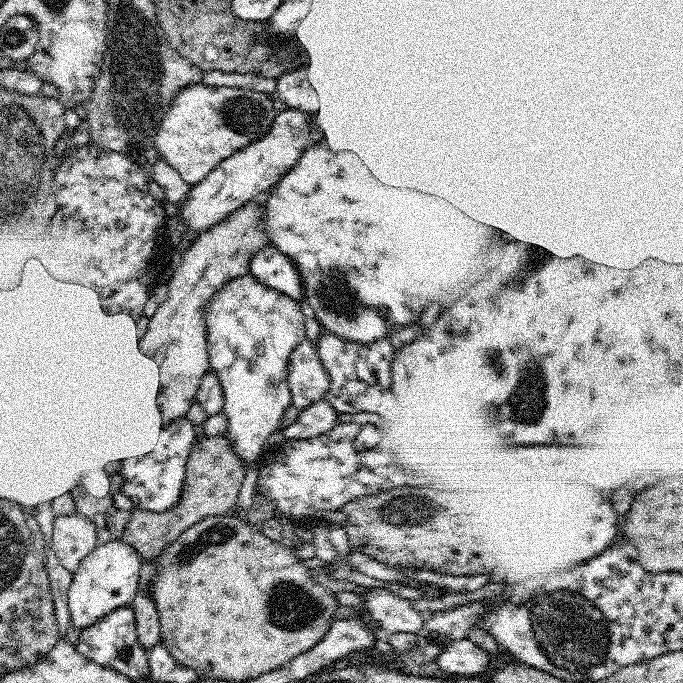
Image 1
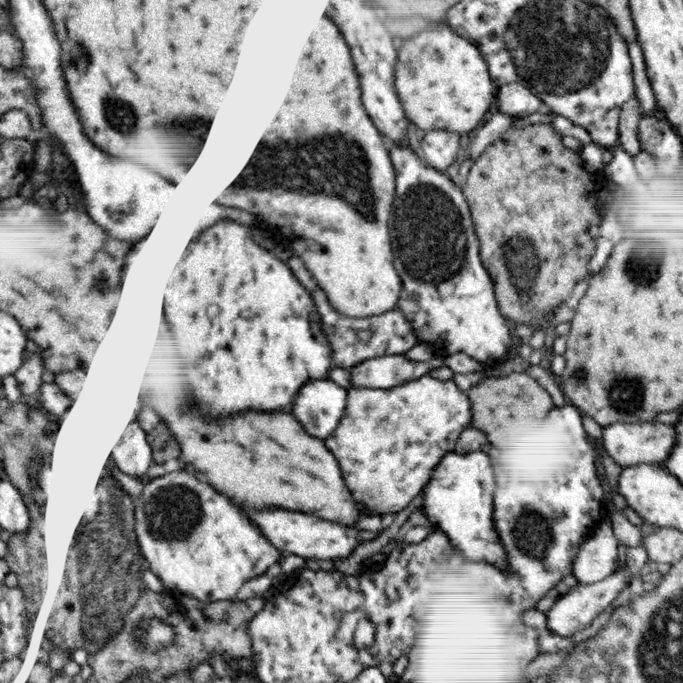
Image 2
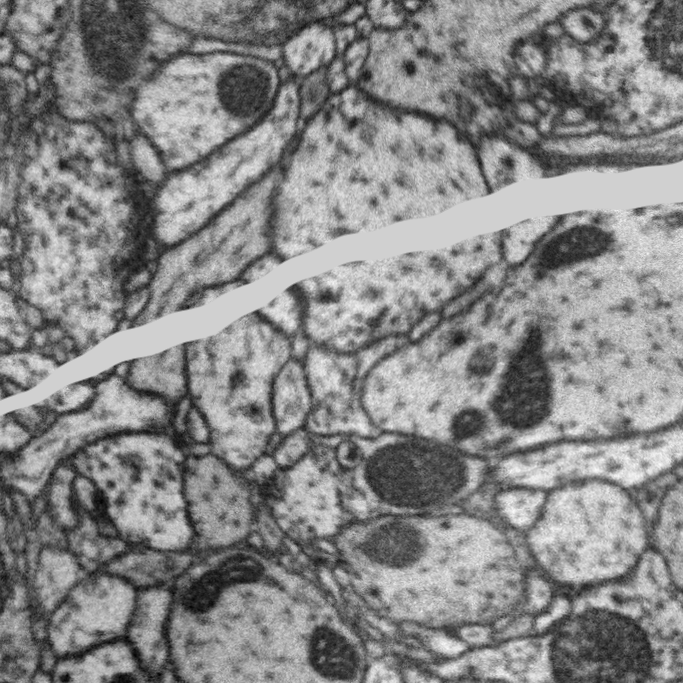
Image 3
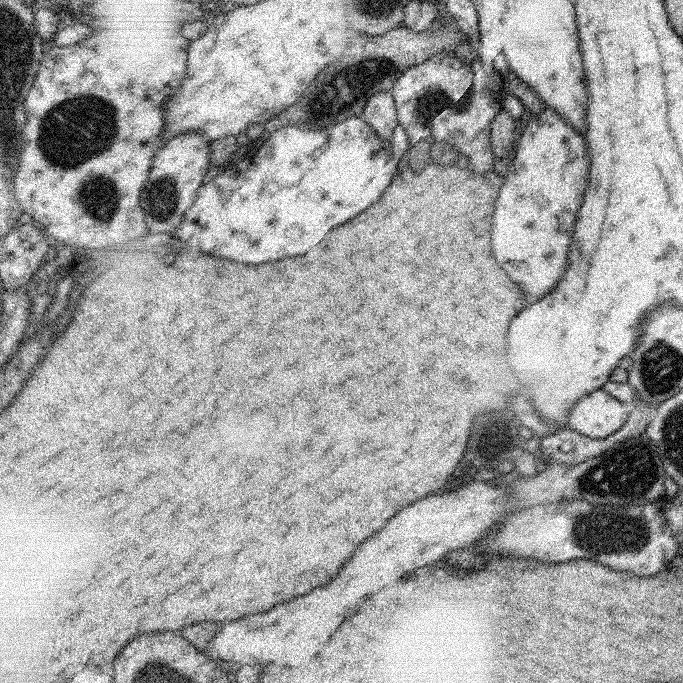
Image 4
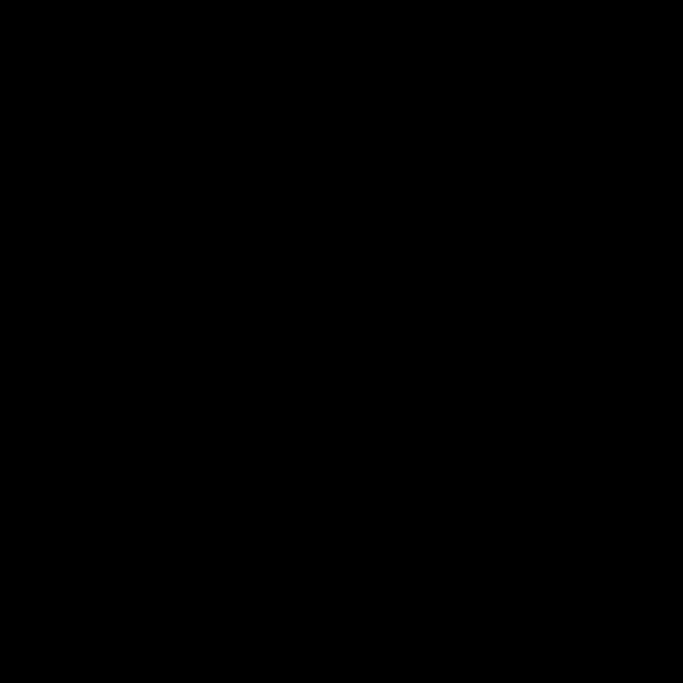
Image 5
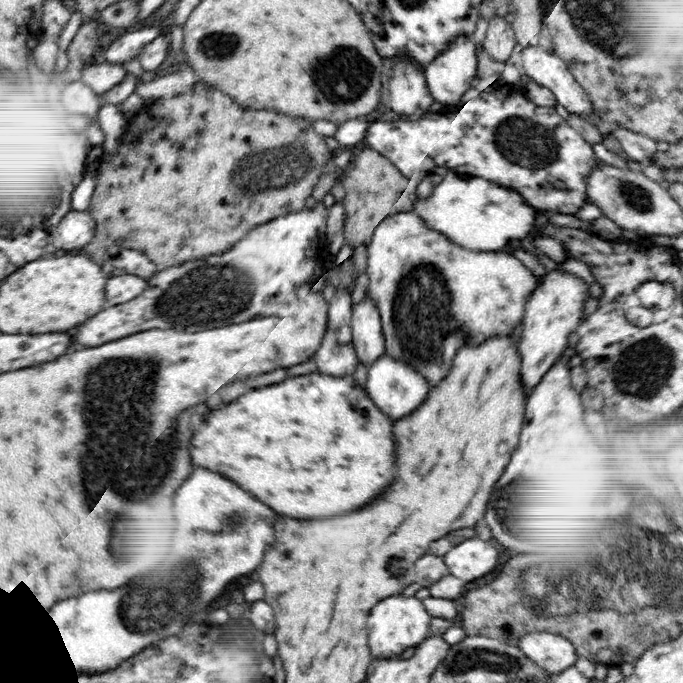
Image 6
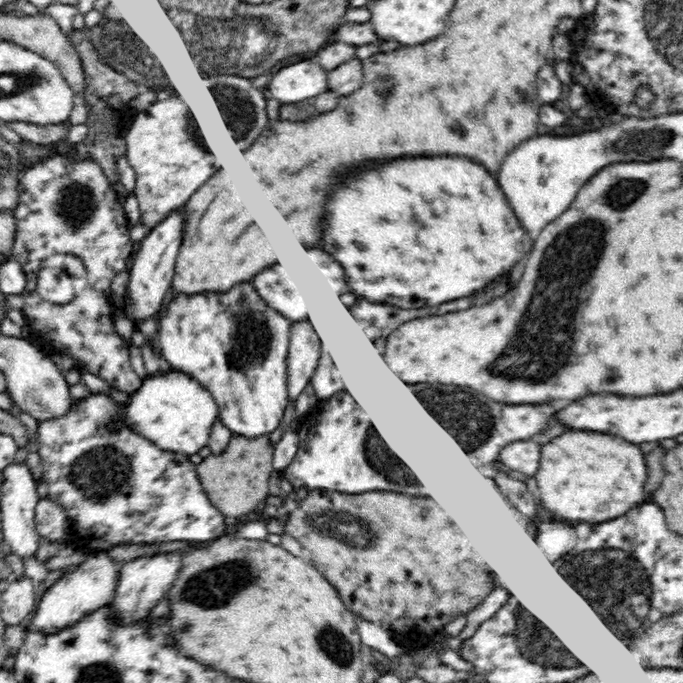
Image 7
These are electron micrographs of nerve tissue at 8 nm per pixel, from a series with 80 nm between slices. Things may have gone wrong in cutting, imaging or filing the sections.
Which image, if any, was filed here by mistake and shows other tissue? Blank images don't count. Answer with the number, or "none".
4

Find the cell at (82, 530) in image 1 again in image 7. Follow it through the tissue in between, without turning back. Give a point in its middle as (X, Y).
(17, 601)

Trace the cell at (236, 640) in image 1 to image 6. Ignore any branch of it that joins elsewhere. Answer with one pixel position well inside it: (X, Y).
(288, 40)

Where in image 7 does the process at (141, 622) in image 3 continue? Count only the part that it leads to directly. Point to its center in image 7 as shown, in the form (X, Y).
(148, 576)

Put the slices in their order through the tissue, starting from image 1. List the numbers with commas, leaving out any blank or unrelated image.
1, 3, 2, 7, 6

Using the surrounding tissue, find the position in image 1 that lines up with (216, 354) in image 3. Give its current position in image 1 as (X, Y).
(234, 324)

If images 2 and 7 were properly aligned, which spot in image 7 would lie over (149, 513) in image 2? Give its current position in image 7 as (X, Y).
(231, 90)

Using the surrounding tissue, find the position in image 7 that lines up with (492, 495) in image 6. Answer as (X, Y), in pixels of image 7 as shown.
(253, 141)

